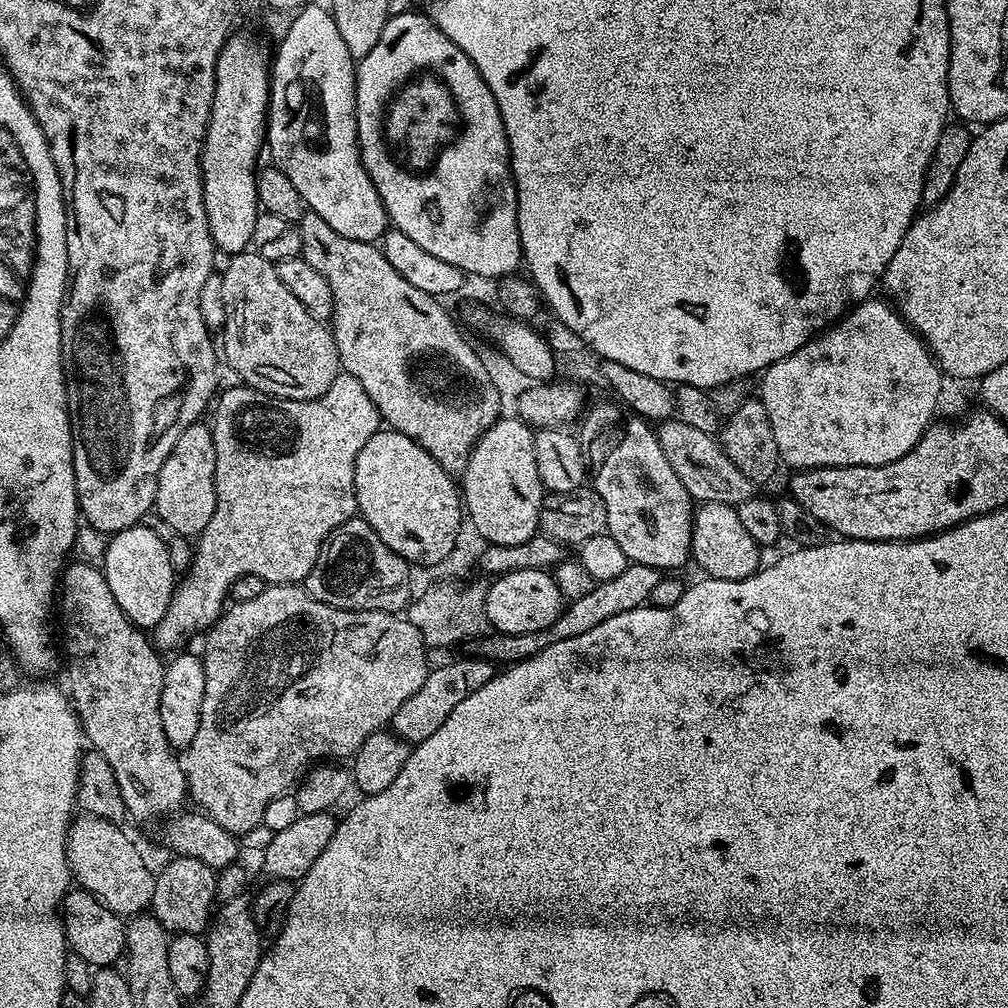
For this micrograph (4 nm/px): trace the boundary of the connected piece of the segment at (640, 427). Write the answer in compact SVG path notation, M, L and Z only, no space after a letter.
M613 403L596 404L593 408L591 405L582 420L583 439L589 440L589 444L586 444L586 460L590 465L590 484L604 503L606 531L614 538L614 542L618 542L618 546L622 546L622 551L631 563L654 566L661 570L676 570L672 568L680 568L684 563L689 563L692 555L694 501L686 486L678 482L674 466L666 462L666 454L662 454L662 446L653 425L643 416L626 414L619 403Z

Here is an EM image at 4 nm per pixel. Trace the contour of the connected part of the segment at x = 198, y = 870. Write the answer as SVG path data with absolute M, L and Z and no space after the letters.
M173 855L173 860L161 872L155 873L154 898L150 905L151 915L155 916L169 934L185 932L199 936L207 933L210 925L212 900L217 899L217 873L196 857Z

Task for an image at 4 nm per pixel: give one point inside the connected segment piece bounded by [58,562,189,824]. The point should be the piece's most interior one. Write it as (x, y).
(115, 675)

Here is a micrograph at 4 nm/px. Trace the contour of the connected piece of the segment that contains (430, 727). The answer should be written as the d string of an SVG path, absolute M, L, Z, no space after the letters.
M467 658L468 660L452 660L449 664L440 664L429 671L426 682L418 686L415 694L410 694L398 710L394 710L394 718L390 722L391 731L395 732L403 740L408 741L409 745L415 746L421 744L430 734L438 731L438 726L450 718L450 713L454 711L454 706L462 702L474 690L486 686L493 676L497 675L498 668L491 660L482 660L479 658Z

